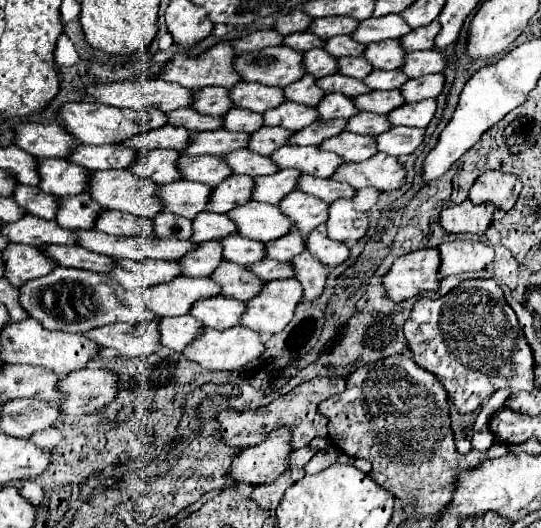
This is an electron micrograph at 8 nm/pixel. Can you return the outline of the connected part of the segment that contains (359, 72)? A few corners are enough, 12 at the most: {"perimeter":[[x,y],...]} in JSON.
{"perimeter":[[363,56],[339,58],[341,74],[363,80],[373,66]]}

